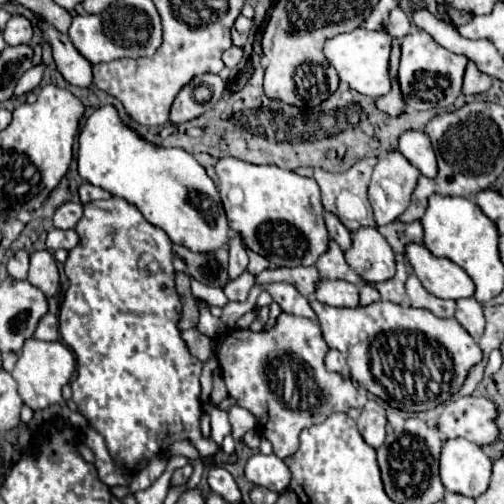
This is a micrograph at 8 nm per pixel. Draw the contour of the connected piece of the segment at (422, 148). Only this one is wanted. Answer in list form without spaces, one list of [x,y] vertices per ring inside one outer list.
[[[409,129],[399,137],[399,151],[425,175],[435,177],[437,175],[437,159],[431,147],[429,137],[423,131]]]

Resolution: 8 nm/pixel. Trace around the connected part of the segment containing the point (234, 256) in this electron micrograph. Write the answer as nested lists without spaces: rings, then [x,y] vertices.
[[[235,235],[235,239],[231,241],[229,247],[229,279],[239,277],[249,265],[249,257],[247,257],[247,247],[241,235]]]

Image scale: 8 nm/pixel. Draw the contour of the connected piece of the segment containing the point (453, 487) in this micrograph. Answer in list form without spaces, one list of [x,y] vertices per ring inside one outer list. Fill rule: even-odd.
[[[447,439],[439,457],[439,475],[447,491],[479,497],[489,487],[491,459],[477,443]]]

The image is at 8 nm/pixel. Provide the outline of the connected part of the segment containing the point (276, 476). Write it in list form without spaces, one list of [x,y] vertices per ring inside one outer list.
[[[253,455],[245,465],[245,475],[251,483],[265,487],[269,491],[281,493],[289,487],[291,471],[287,471],[287,465],[277,455]]]

